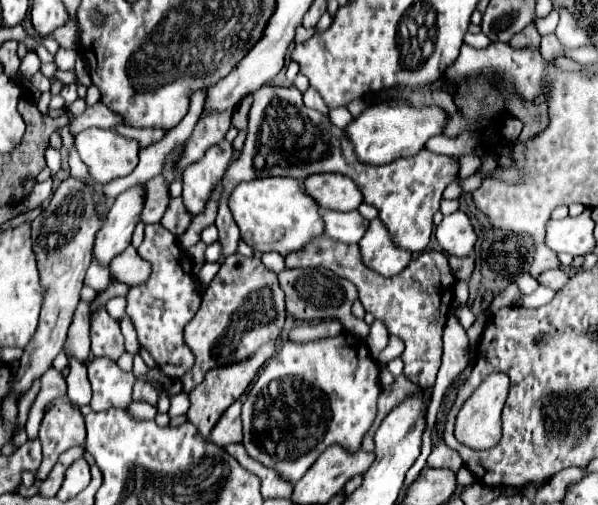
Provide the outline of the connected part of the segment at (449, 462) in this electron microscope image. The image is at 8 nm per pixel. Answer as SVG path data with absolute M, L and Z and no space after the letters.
M444 442L442 444L438 444L434 450L432 450L432 454L428 456L428 466L430 468L448 468L448 470L452 470L454 474L462 468L462 458L454 452L454 450L450 450Z

